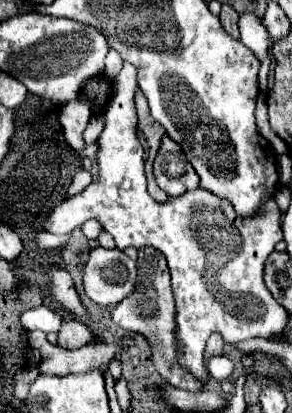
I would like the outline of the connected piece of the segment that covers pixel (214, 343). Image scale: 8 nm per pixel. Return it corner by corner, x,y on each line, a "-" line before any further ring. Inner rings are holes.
213,334
213,336
207,340
207,346
205,346
205,360
209,362
211,356
219,356
219,354
225,354
225,344
223,344
221,336

